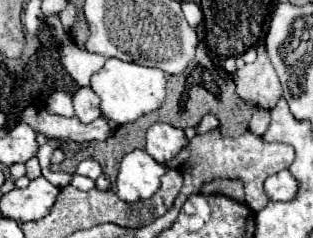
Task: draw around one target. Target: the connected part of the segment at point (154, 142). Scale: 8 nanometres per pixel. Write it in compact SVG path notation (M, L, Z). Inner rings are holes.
M155 123L147 131L147 147L145 151L157 161L165 163L173 159L181 149L189 145L183 129L177 129L169 123Z

